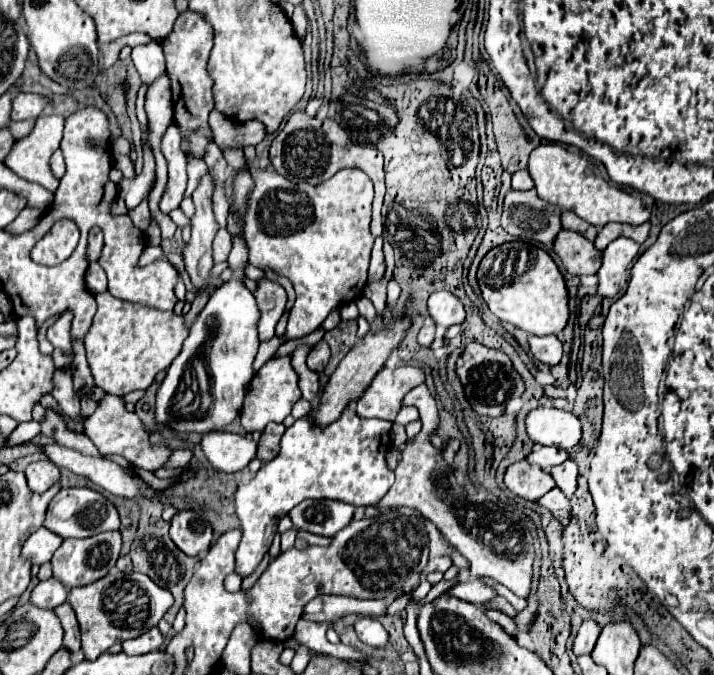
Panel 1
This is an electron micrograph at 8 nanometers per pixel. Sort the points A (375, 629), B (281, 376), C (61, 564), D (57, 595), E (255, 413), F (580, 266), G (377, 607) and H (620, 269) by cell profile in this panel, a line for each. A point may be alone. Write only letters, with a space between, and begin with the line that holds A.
A
B E
C
D
F
G
H

